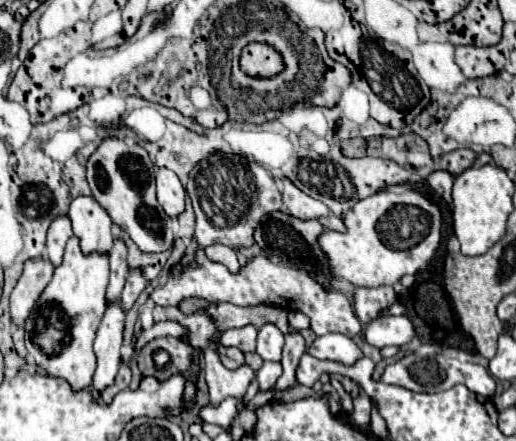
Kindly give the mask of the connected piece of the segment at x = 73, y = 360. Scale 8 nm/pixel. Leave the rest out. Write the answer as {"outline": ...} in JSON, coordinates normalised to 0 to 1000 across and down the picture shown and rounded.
{"outline":[[[138,535],[122,594],[107,608],[99,639],[76,671],[48,730],[48,785],[56,807],[64,807],[72,830],[79,830],[91,848],[130,862],[145,889],[176,875],[184,844],[184,798],[176,780],[207,694],[207,639],[211,580],[196,571],[161,576],[153,562],[153,540]]]}

